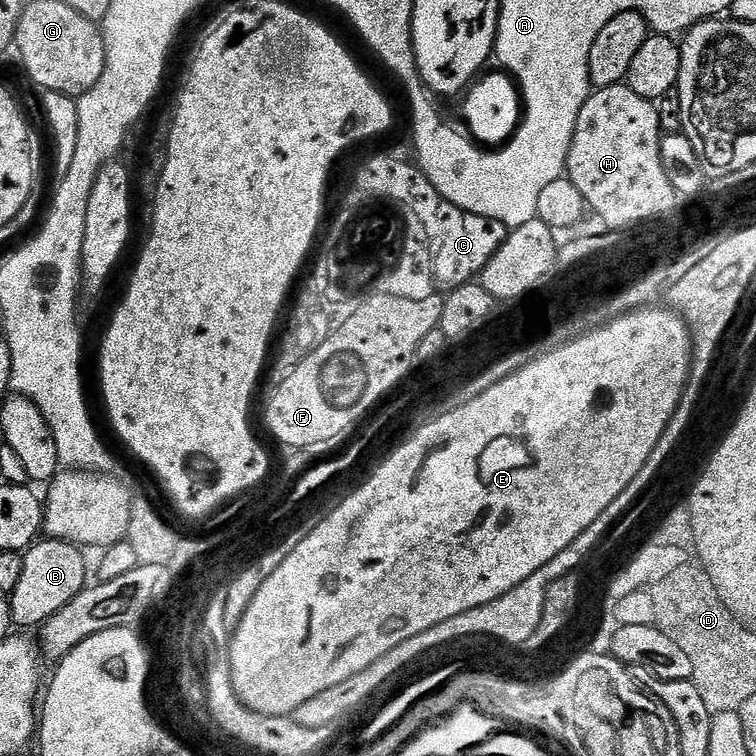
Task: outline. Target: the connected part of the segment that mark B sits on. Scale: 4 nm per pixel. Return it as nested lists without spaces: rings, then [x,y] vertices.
[[[51,538],[41,539],[23,553],[22,574],[10,594],[12,622],[17,629],[39,629],[85,588],[90,580],[90,568],[84,565],[83,554],[85,555],[77,545]]]

